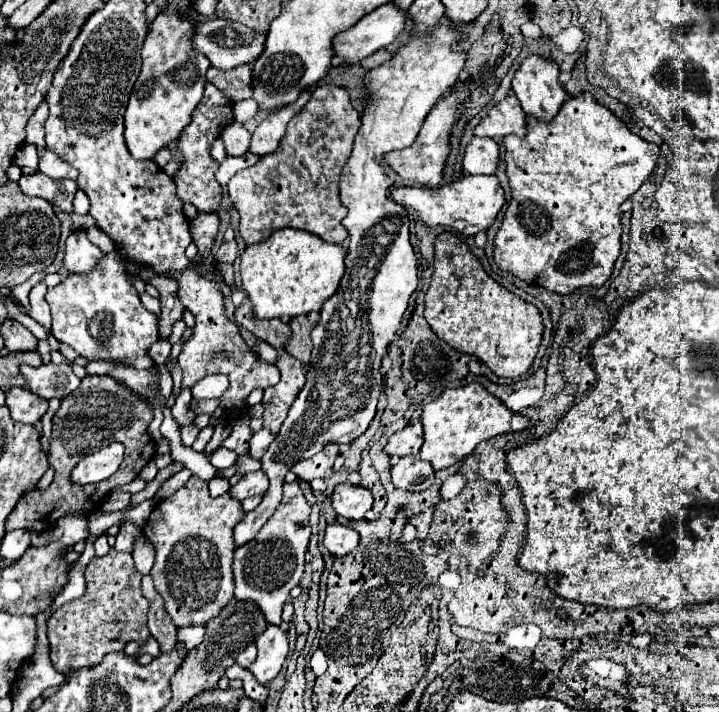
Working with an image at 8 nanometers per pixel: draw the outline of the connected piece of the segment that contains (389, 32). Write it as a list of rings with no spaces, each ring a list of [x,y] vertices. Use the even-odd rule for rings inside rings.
[[[388,2],[368,16],[354,24],[348,32],[338,34],[334,40],[336,54],[346,58],[348,64],[360,62],[368,54],[374,54],[378,48],[388,46],[404,30],[408,22],[408,12],[396,8],[394,2]]]

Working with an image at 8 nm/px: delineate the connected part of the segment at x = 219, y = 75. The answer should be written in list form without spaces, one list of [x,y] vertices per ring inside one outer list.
[[[236,66],[232,70],[210,68],[206,72],[206,80],[212,82],[218,90],[224,90],[232,102],[250,98],[250,92],[248,92],[250,76],[252,76],[250,66]]]

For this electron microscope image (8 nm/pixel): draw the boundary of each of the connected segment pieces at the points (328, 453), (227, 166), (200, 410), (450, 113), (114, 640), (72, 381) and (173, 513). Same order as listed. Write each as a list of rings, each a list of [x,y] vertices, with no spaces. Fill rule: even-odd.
[[[330,444],[328,450],[322,450],[320,454],[298,461],[298,464],[292,468],[292,472],[306,482],[310,482],[314,478],[324,478],[326,472],[332,468],[336,456],[338,456],[338,446]]]
[[[246,152],[244,156],[238,156],[238,158],[228,156],[228,158],[220,164],[220,168],[216,170],[216,180],[218,180],[222,186],[226,186],[226,184],[230,182],[230,178],[232,178],[238,170],[244,170],[244,168],[248,168],[248,166],[254,166],[256,162],[258,162],[258,156],[256,156],[256,154],[250,154],[250,152]]]
[[[192,400],[194,414],[212,414],[218,408],[218,400]]]
[[[462,90],[460,94],[446,94],[434,108],[432,112],[426,116],[420,134],[416,138],[416,142],[410,148],[404,150],[396,150],[396,152],[388,152],[384,154],[384,162],[402,178],[402,180],[412,180],[420,186],[438,186],[442,180],[442,168],[448,156],[448,136],[450,136],[450,128],[456,122],[456,116],[460,114],[462,104],[468,98],[468,90]]]
[[[110,550],[104,558],[92,558],[86,566],[86,592],[82,598],[72,600],[64,604],[60,610],[52,614],[48,620],[48,642],[50,642],[50,660],[54,668],[62,674],[68,674],[68,670],[78,670],[84,666],[94,666],[102,660],[104,654],[122,650],[130,640],[136,640],[140,644],[146,642],[150,636],[146,626],[146,612],[148,612],[148,600],[140,592],[140,572],[134,568],[132,556],[128,552],[116,552]]]
[[[28,364],[20,366],[20,372],[28,384],[28,388],[40,398],[58,398],[64,400],[80,386],[80,378],[72,372],[68,364],[42,364],[40,368],[32,368]]]
[[[192,476],[186,486],[172,498],[162,500],[150,514],[142,528],[144,536],[156,548],[156,562],[150,576],[176,628],[206,624],[234,598],[234,526],[242,518],[244,510],[238,498],[232,498],[228,492],[226,500],[212,498],[206,482],[198,476]]]

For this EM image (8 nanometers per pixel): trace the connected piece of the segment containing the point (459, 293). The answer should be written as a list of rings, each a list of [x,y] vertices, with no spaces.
[[[442,232],[434,248],[434,274],[426,292],[424,316],[436,336],[458,352],[476,356],[496,376],[520,378],[526,374],[536,358],[544,330],[538,308],[492,280],[468,244],[450,232]]]

